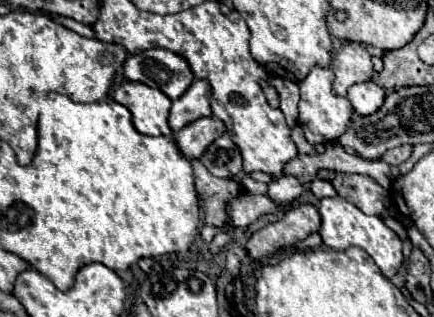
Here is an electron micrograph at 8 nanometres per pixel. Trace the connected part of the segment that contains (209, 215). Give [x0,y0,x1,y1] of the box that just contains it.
[193,159,241,227]

